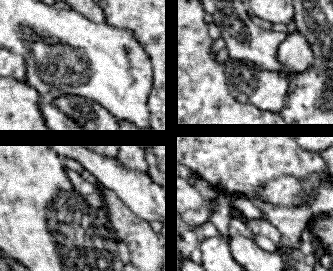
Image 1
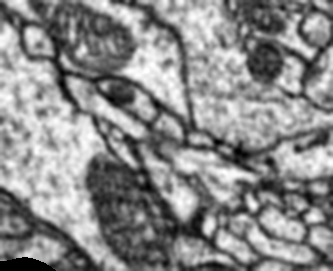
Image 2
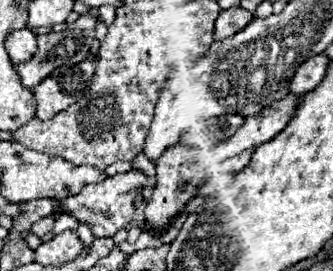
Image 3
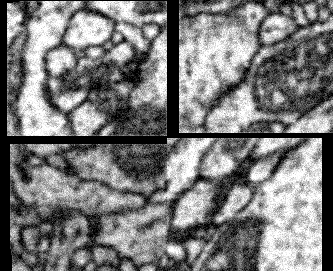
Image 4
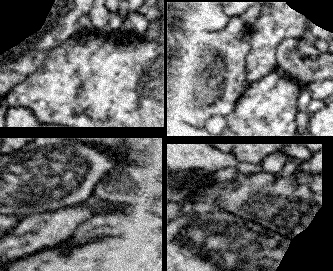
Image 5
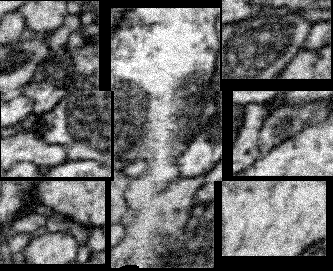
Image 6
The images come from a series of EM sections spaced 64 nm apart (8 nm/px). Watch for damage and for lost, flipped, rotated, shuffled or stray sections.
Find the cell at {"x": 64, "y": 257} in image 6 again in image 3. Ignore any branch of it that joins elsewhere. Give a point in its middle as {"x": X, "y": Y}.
{"x": 64, "y": 248}

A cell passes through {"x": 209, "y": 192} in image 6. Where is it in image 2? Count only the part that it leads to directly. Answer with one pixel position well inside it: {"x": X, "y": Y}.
{"x": 123, "y": 149}

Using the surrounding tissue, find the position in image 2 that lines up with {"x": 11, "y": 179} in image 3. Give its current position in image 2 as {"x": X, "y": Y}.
{"x": 331, "y": 160}

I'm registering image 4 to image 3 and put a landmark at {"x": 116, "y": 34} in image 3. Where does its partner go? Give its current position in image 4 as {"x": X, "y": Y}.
{"x": 158, "y": 54}

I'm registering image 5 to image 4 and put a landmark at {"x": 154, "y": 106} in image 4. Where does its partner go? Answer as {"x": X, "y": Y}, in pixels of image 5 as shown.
{"x": 145, "y": 72}

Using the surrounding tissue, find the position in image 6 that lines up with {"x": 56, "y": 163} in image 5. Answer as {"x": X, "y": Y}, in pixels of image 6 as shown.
{"x": 235, "y": 51}

